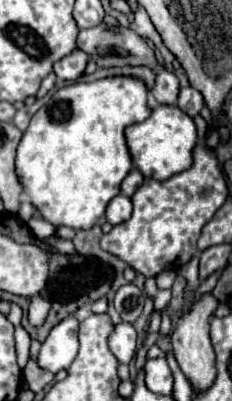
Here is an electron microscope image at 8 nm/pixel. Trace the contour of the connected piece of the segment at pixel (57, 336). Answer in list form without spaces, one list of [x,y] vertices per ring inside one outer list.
[[[72,315],[54,326],[38,352],[38,366],[56,374],[66,370],[78,354],[78,320]]]

